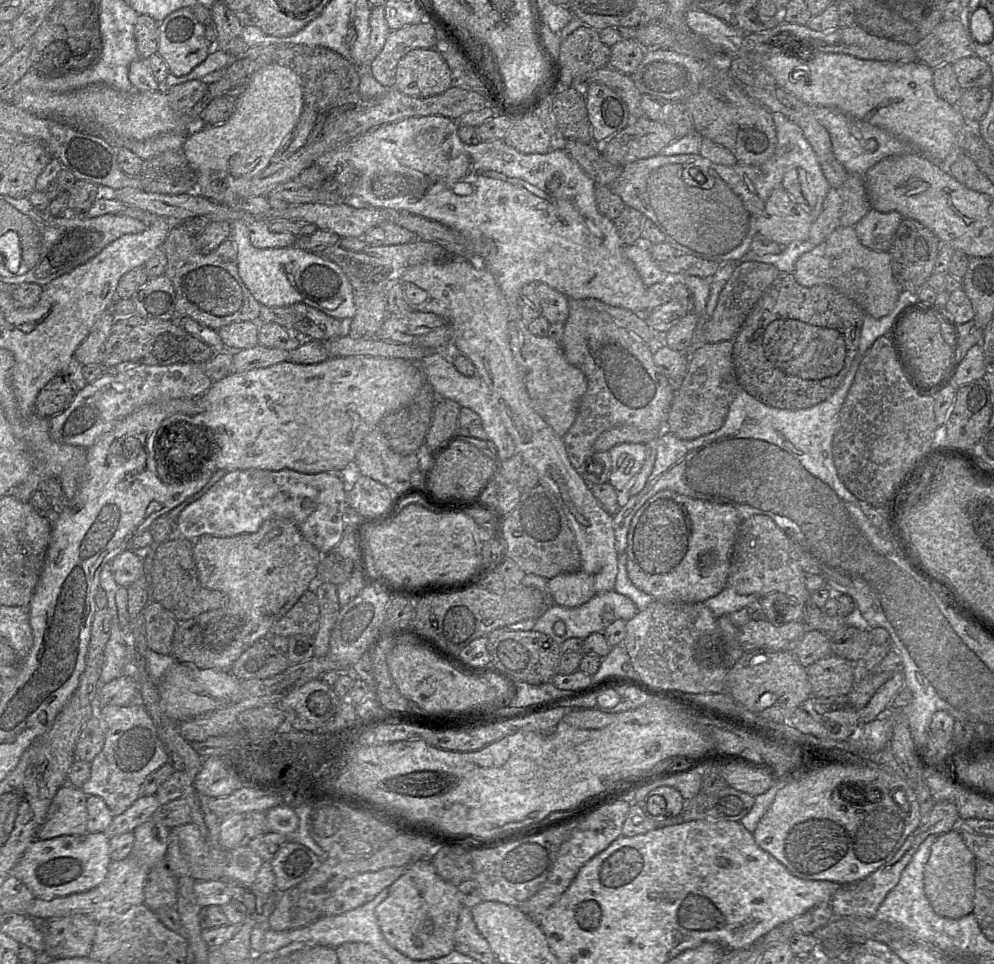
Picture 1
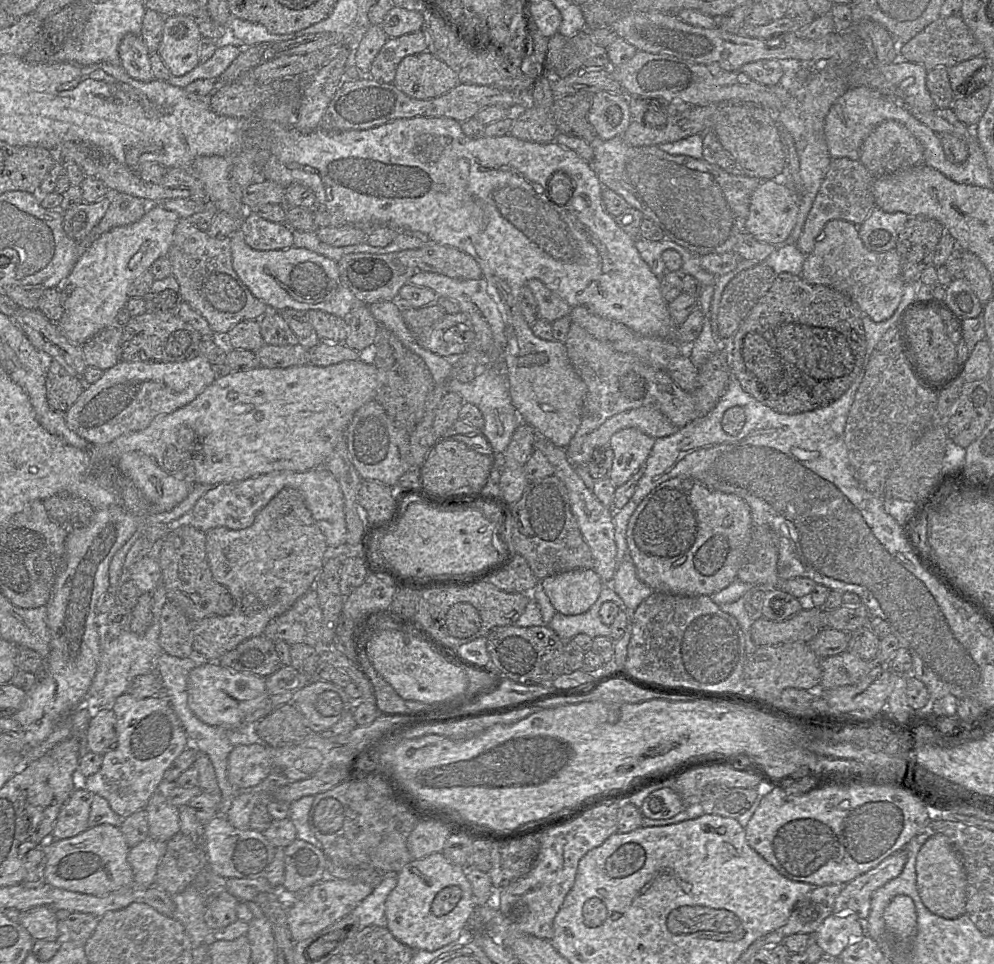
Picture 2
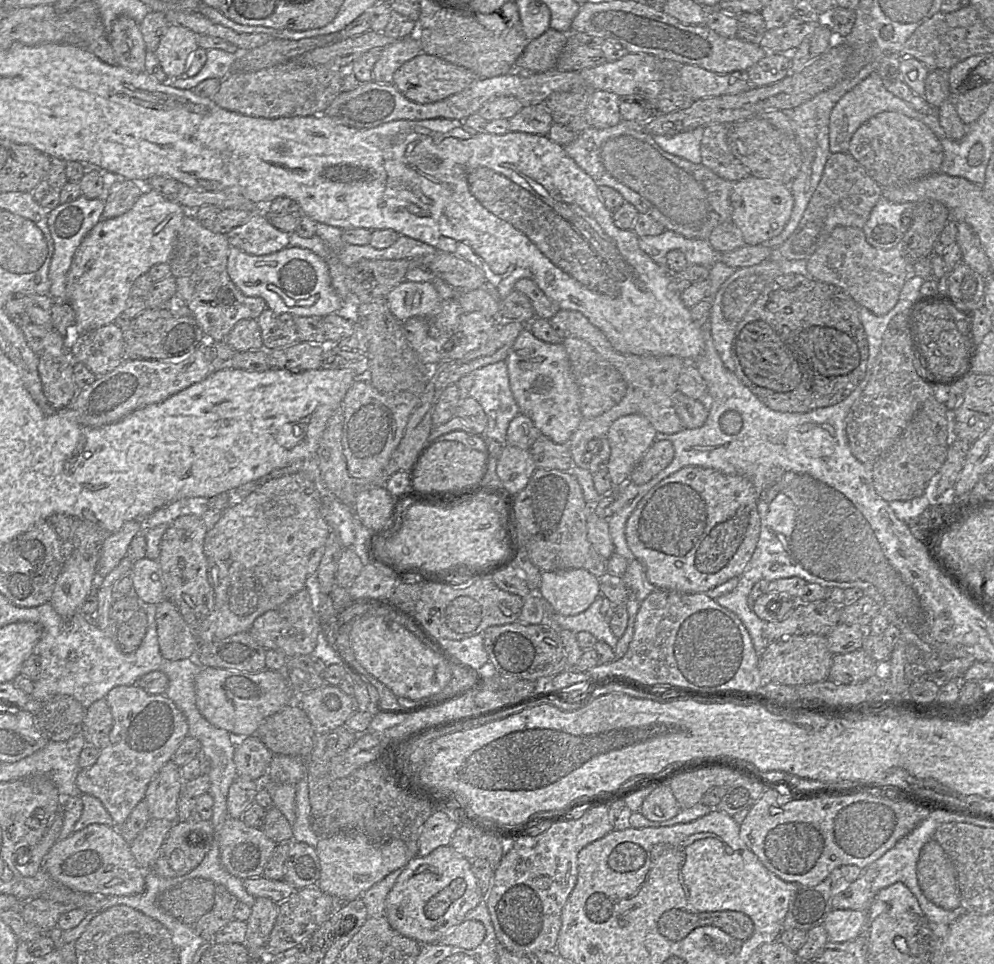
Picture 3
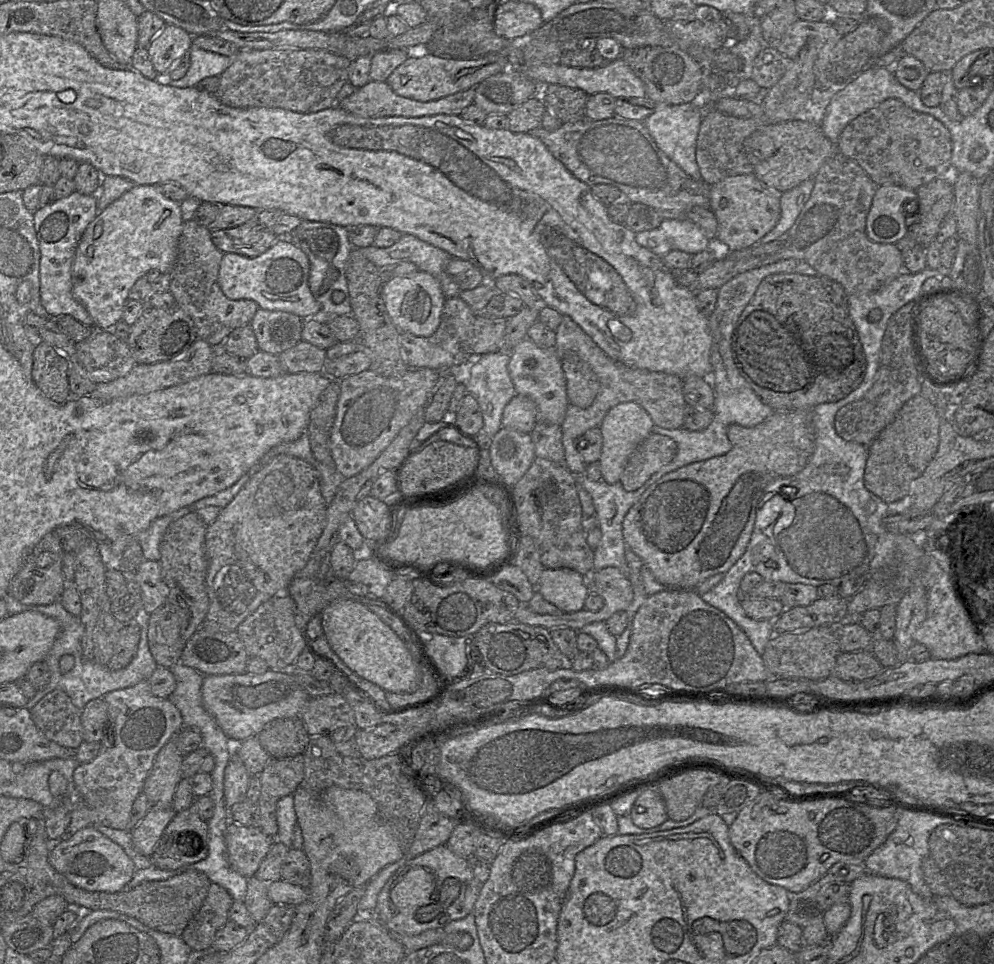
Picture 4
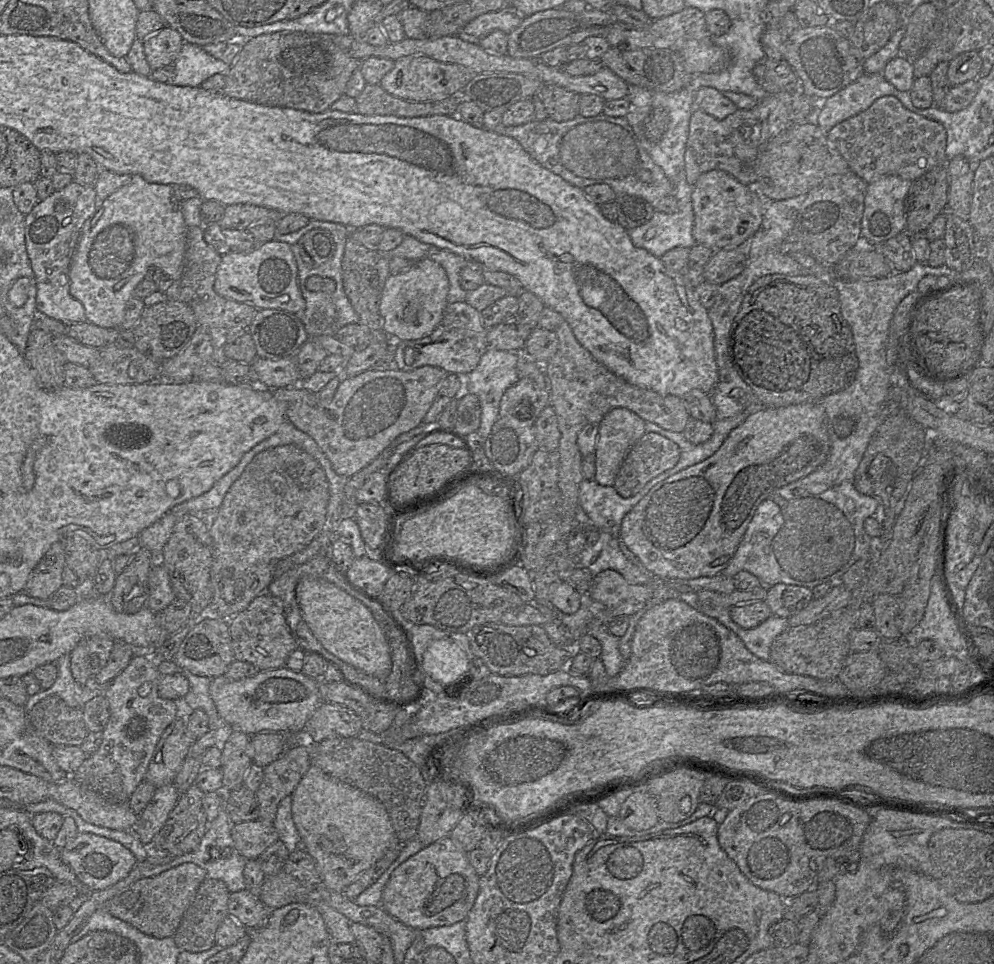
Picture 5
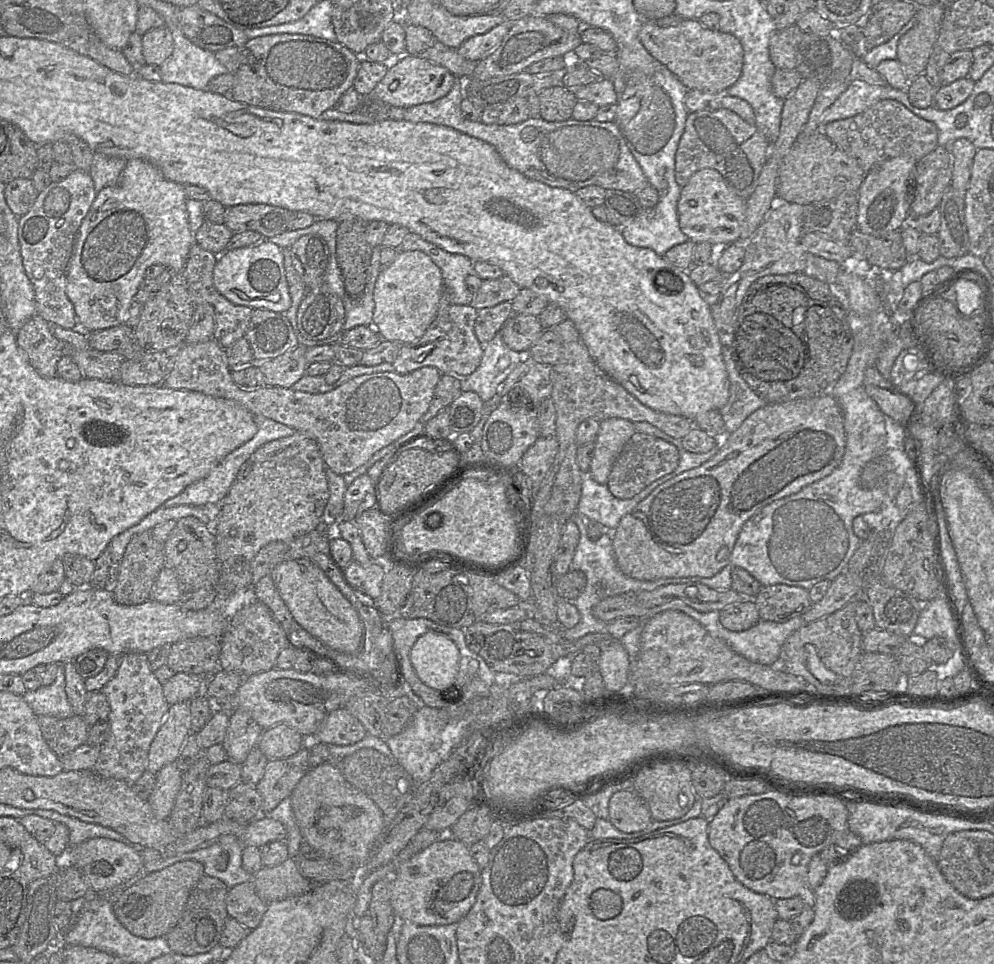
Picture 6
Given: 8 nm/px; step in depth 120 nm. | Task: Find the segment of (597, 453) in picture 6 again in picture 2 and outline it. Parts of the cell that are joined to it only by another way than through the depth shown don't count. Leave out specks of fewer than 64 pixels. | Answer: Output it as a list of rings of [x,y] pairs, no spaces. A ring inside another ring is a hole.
[[[625,428],[612,435],[609,446],[613,451],[613,461],[609,478],[615,487],[625,484],[631,476],[644,465],[649,457],[655,439],[636,428]]]

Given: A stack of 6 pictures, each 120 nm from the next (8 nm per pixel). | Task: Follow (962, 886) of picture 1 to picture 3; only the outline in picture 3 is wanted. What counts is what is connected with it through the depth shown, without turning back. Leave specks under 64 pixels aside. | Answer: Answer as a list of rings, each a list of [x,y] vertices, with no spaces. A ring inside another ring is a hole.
[[[933,838],[920,851],[916,874],[927,899],[946,910],[961,909],[955,867]]]

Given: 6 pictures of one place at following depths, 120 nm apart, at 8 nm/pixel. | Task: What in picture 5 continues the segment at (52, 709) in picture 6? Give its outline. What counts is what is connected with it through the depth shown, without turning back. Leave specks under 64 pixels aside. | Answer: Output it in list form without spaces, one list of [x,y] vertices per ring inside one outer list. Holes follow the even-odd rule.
[[[64,654],[56,661],[58,674],[54,684],[48,689],[42,689],[34,695],[29,695],[24,710],[28,713],[44,698],[56,695],[69,707],[83,709],[84,705],[98,695],[103,695],[106,685],[97,685],[90,678],[90,682],[81,685],[75,681],[70,669],[70,654]]]

